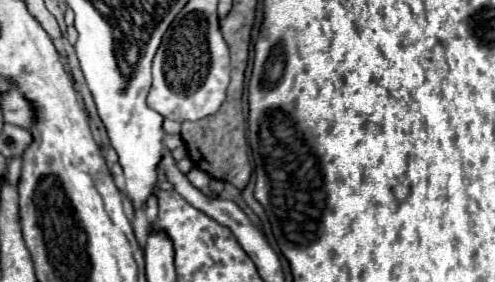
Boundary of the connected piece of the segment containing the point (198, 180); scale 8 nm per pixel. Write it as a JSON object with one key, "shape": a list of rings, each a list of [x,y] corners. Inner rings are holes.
{"shape":[[[194,167],[194,169],[188,173],[188,179],[190,179],[190,183],[192,183],[194,187],[198,187],[202,193],[208,193],[208,195],[216,197],[216,195],[214,195],[214,193],[208,189],[208,183],[210,183],[210,175],[208,175],[208,173],[204,173],[202,169]]]}

